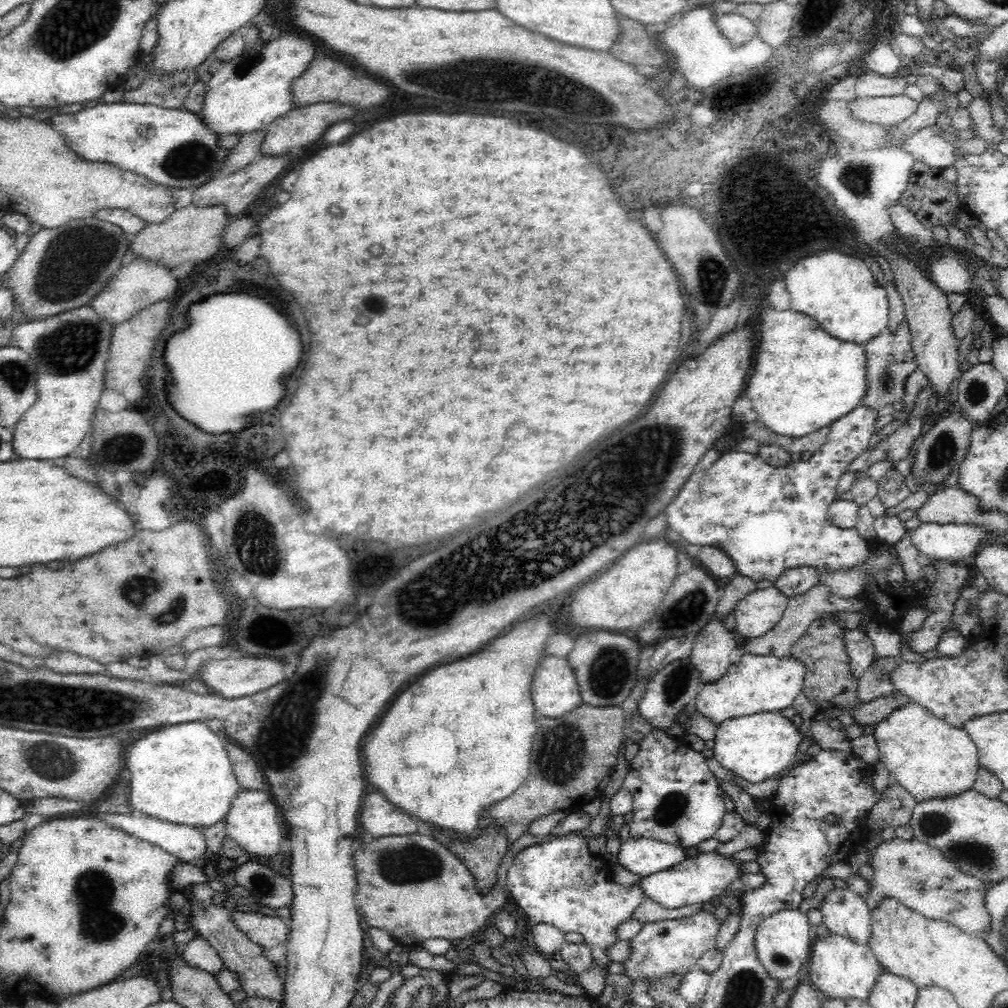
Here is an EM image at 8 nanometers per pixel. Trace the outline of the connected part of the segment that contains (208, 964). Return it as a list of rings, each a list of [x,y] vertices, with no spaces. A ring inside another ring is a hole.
[[[200,936],[189,940],[179,952],[179,956],[190,968],[197,968],[212,975],[224,966],[216,949]]]

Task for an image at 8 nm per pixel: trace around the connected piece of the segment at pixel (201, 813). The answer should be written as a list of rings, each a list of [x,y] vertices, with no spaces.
[[[204,722],[162,726],[157,731],[135,740],[134,744],[127,744],[123,750],[122,764],[125,776],[130,776],[127,778],[130,782],[130,808],[176,825],[204,828],[222,821],[228,814],[230,801],[239,789],[223,738],[214,735]]]

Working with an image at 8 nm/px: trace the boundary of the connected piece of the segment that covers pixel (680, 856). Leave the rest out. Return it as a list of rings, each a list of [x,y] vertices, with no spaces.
[[[632,839],[621,844],[616,862],[638,876],[648,876],[672,868],[677,862],[686,859],[684,848],[652,839]]]

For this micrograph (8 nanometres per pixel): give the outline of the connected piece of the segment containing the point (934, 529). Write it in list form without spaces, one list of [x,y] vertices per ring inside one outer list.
[[[922,523],[912,530],[911,543],[931,562],[958,562],[976,550],[984,531],[974,524]]]

